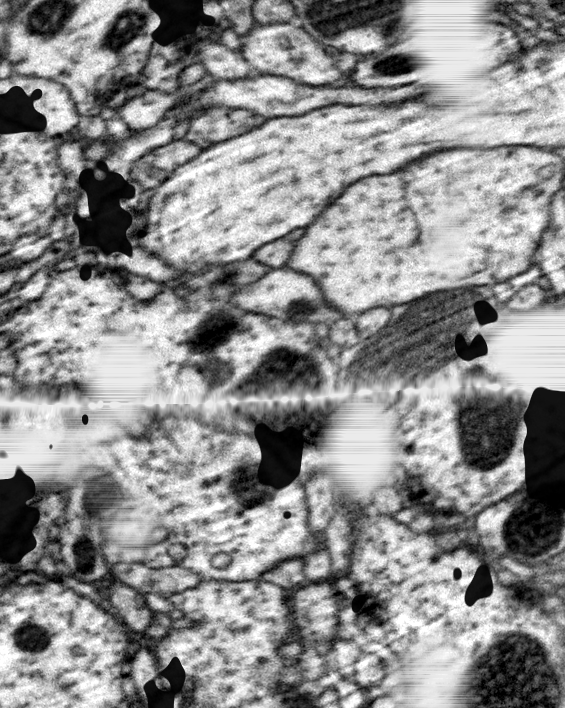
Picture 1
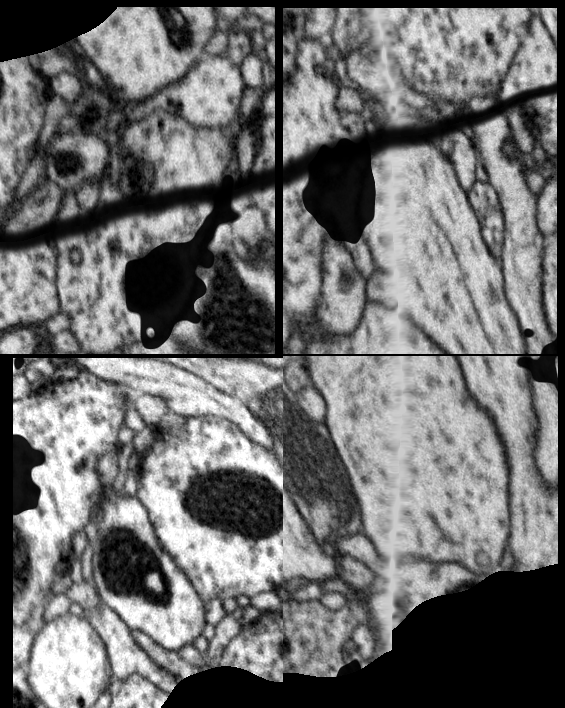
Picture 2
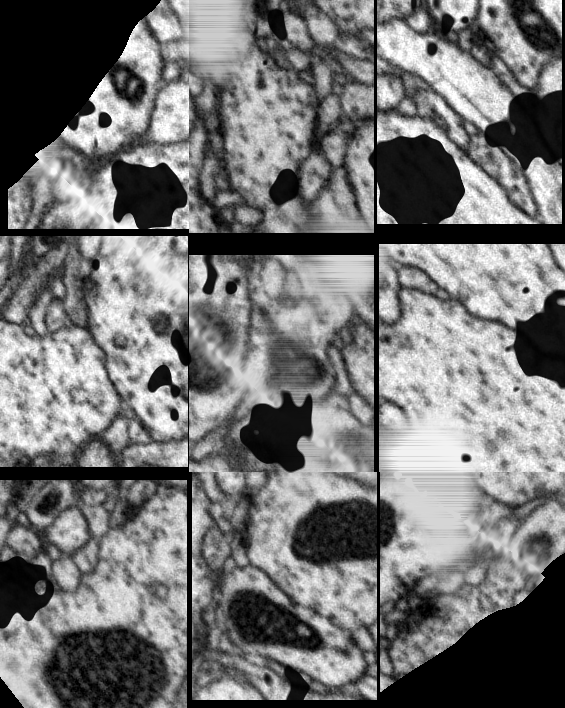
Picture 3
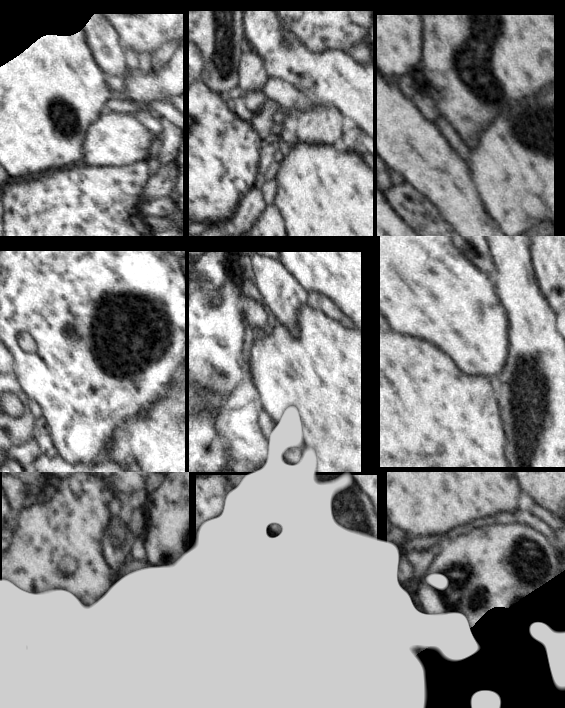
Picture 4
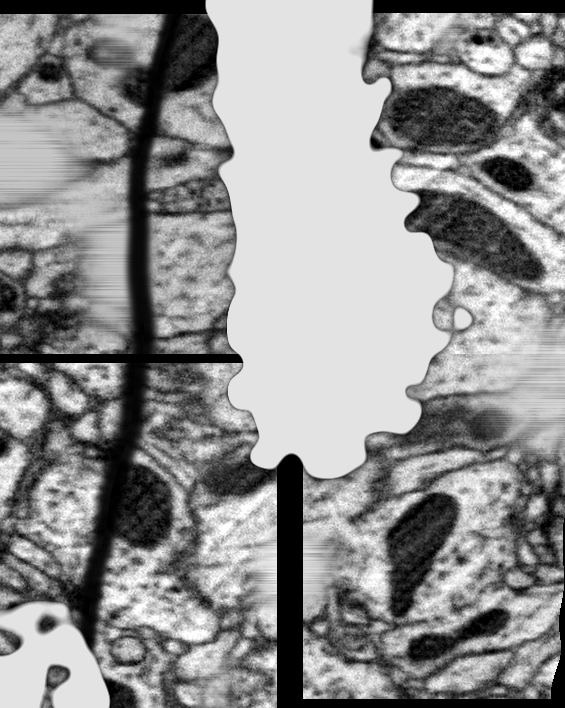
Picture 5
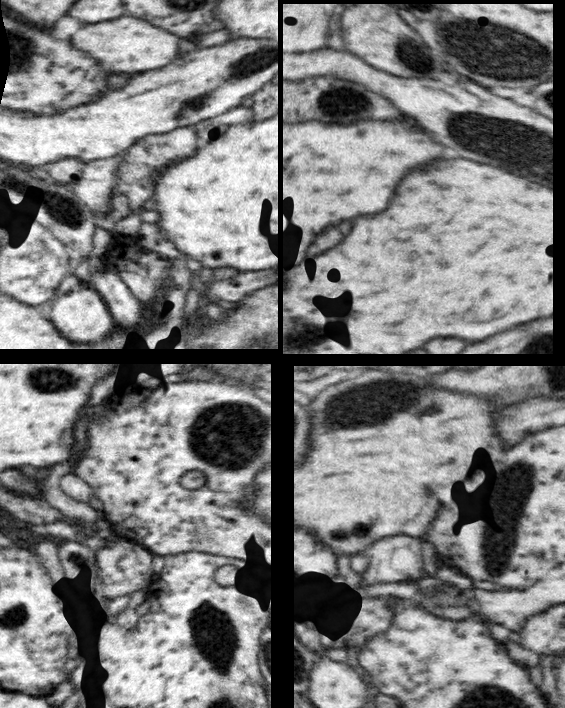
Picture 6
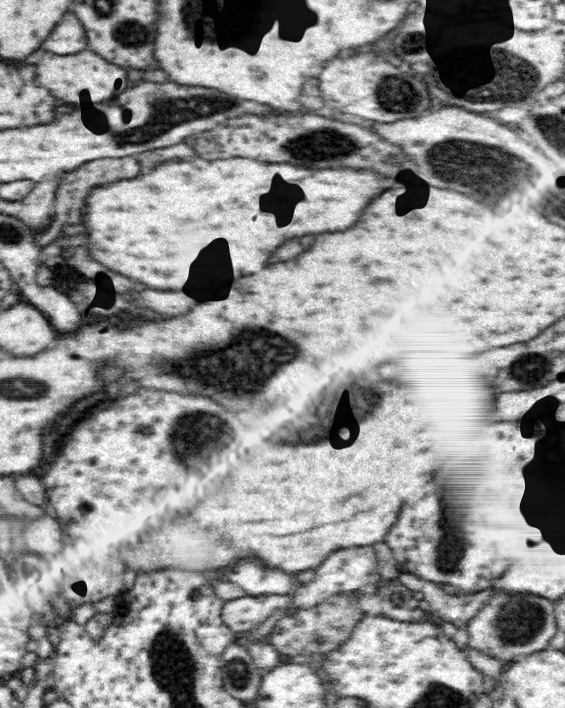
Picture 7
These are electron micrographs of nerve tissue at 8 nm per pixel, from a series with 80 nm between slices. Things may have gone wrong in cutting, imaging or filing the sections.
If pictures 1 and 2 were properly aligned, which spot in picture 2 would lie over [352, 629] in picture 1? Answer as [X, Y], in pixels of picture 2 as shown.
[30, 365]

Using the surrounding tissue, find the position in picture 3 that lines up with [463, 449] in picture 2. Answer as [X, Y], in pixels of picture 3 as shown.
[546, 406]

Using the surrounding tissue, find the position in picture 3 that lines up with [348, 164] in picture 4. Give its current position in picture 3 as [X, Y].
[415, 123]

